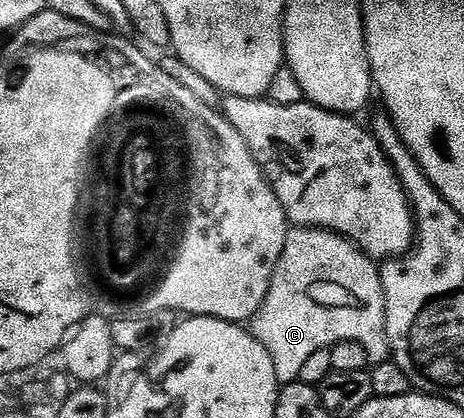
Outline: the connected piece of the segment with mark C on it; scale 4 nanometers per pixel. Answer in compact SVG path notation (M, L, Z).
M290 228L283 255L273 272L267 299L251 322L255 339L263 343L282 386L294 384L303 363L315 351L344 341L363 343L370 362L388 362L385 296L378 262L353 242L328 229Z

